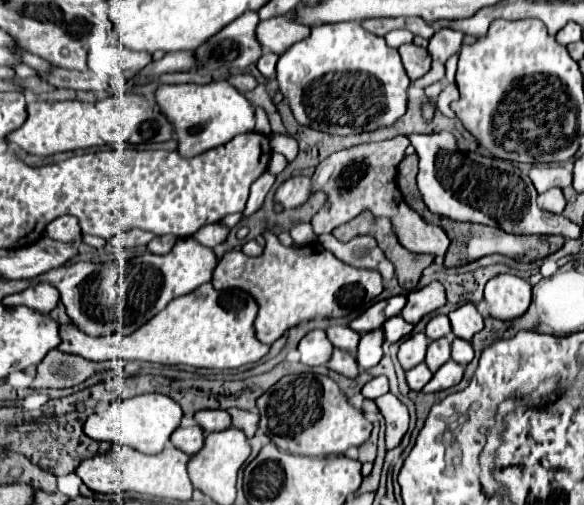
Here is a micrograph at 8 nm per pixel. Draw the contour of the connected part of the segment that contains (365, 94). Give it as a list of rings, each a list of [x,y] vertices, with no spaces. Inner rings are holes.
[[[357,20],[311,26],[311,34],[307,38],[293,44],[289,50],[281,54],[277,62],[277,82],[299,124],[333,136],[371,132],[395,124],[395,120],[399,120],[407,110],[407,88],[411,84],[401,64],[399,52],[387,46],[381,36],[363,30],[363,26]],[[325,74],[327,82],[315,82]]]

